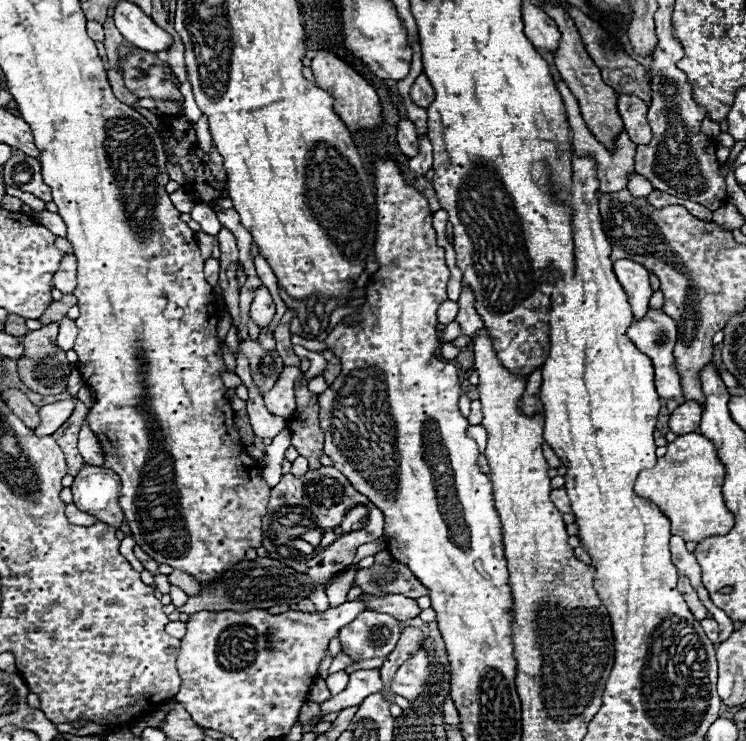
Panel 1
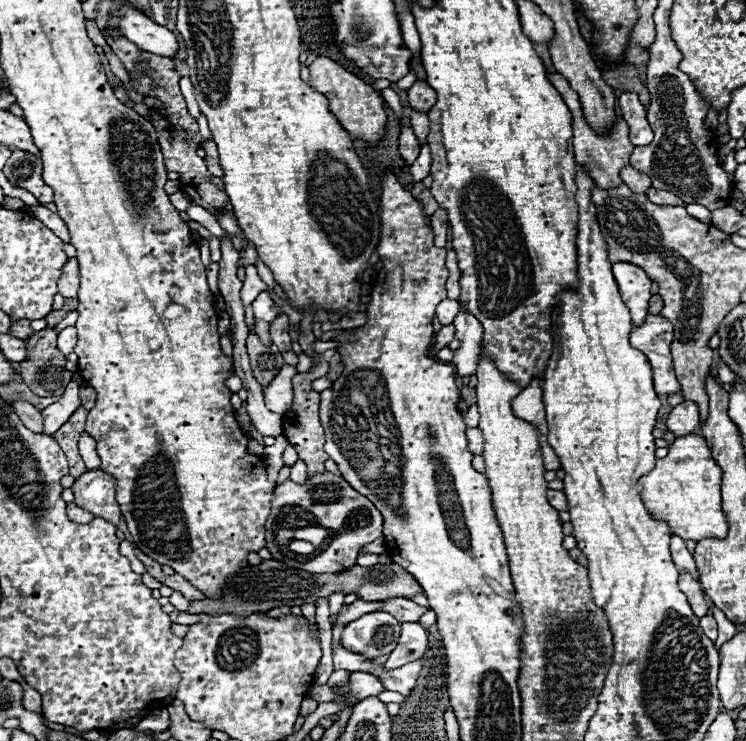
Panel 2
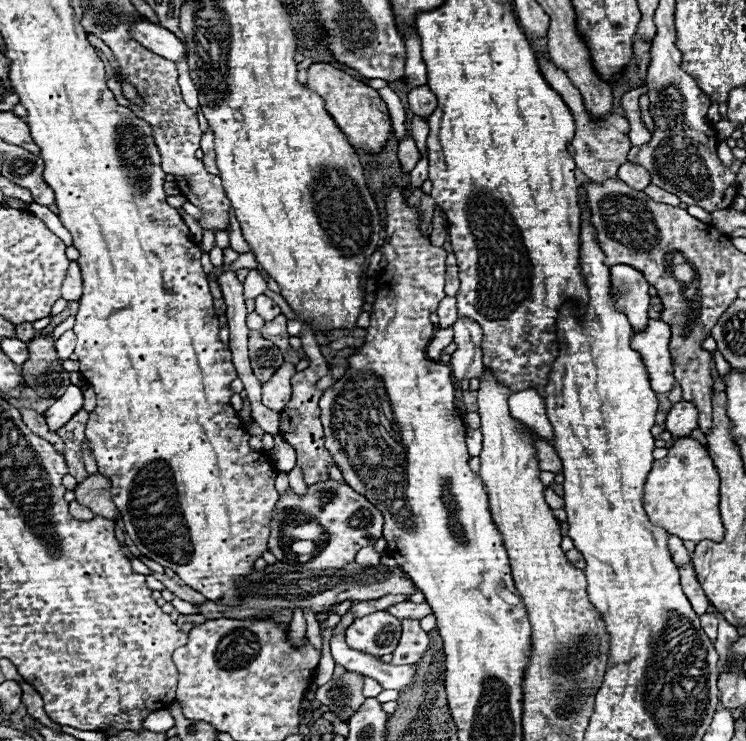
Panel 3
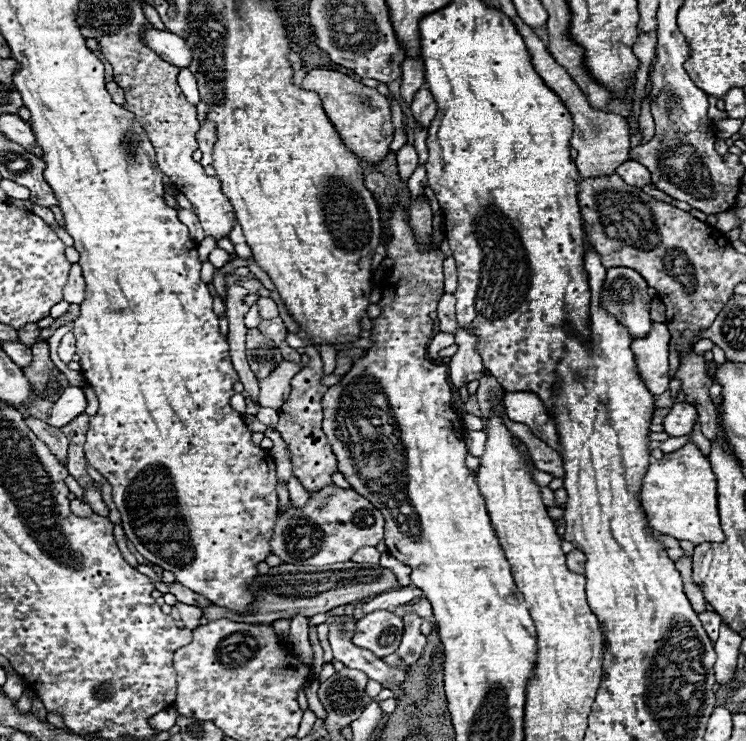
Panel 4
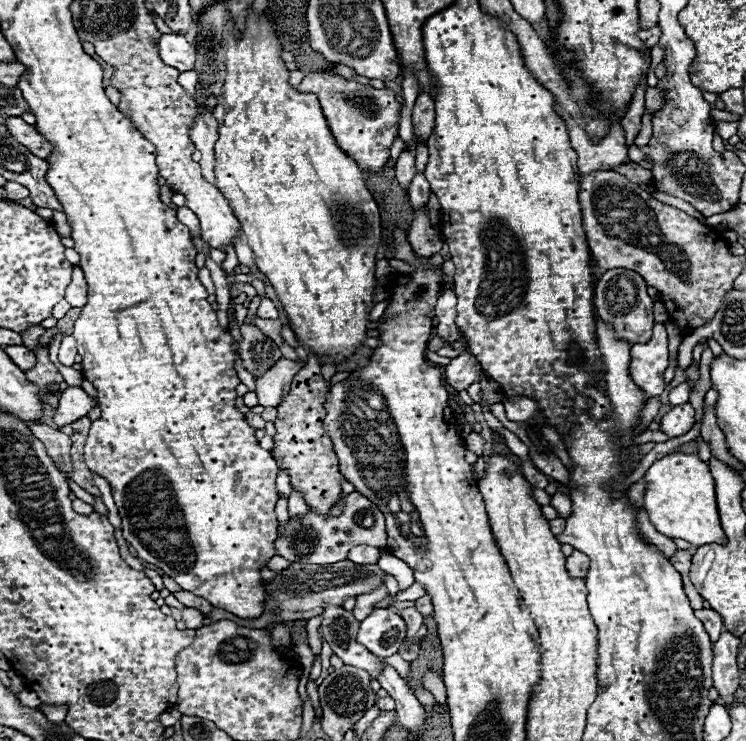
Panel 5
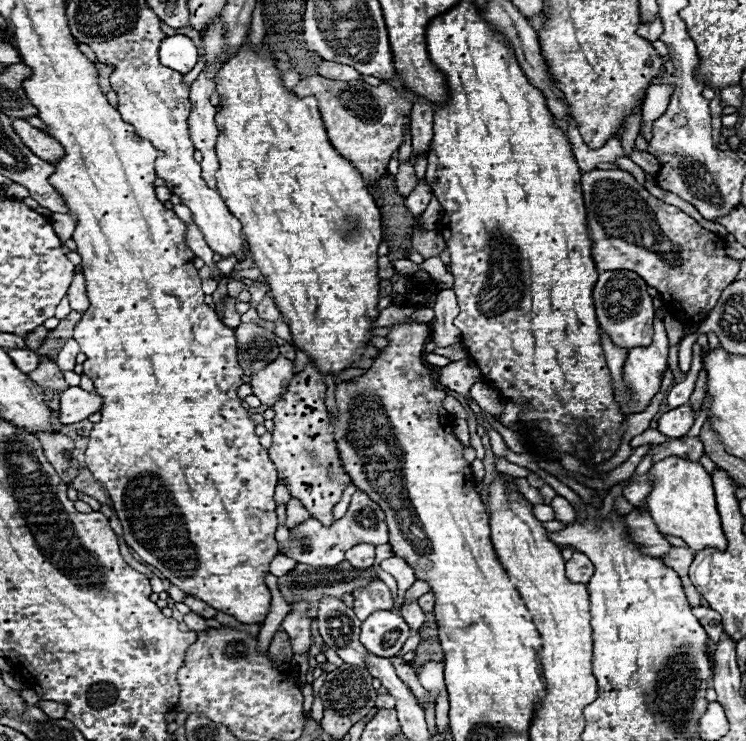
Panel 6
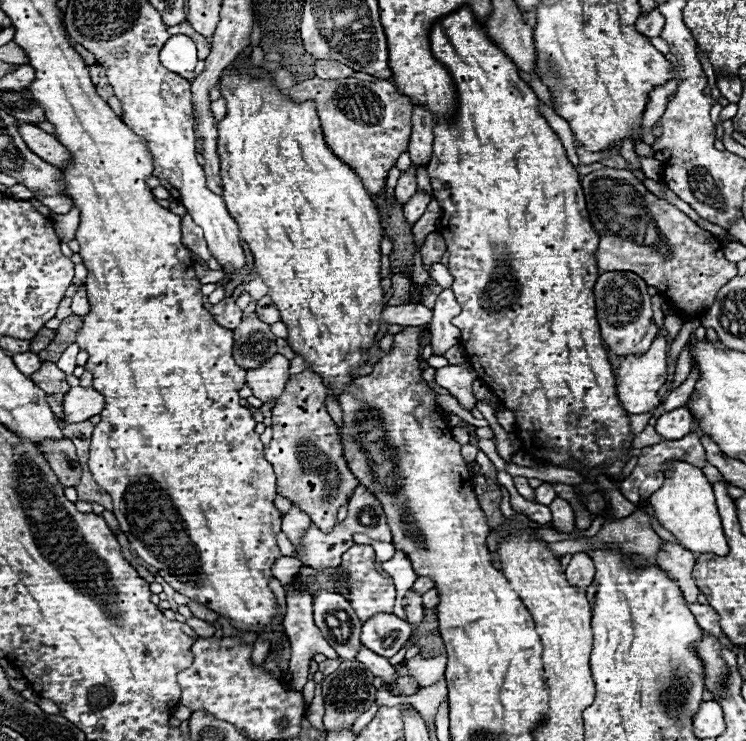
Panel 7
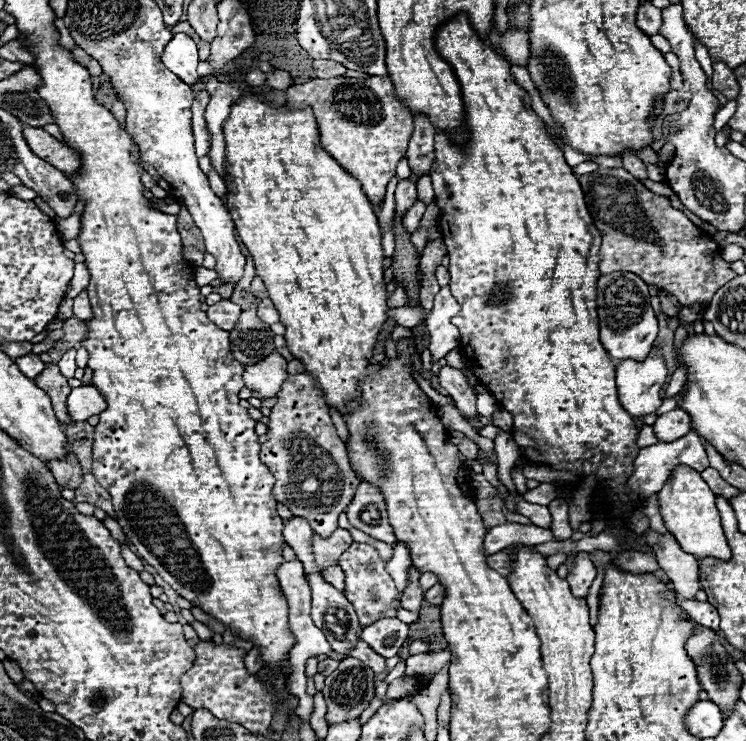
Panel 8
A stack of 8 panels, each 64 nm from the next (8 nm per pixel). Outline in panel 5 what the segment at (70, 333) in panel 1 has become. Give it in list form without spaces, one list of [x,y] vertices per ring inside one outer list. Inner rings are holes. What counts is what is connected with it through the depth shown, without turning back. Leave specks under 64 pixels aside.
[[[64,336],[62,344],[60,344],[60,354],[58,354],[60,364],[64,364],[64,366],[72,366],[76,354],[78,354],[78,350],[76,350],[76,340],[74,340],[72,336]]]

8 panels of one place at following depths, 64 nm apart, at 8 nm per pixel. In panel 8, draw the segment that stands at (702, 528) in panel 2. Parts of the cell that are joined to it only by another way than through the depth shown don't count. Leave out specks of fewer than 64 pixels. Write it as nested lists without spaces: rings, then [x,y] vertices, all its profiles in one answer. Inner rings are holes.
[[[678,466],[664,488],[658,492],[660,500],[660,514],[664,518],[664,524],[670,534],[678,540],[684,552],[702,558],[718,558],[718,560],[730,560],[730,546],[724,538],[722,526],[720,526],[720,514],[716,508],[716,496],[708,488],[708,484],[700,478],[698,472],[694,472],[688,466]]]

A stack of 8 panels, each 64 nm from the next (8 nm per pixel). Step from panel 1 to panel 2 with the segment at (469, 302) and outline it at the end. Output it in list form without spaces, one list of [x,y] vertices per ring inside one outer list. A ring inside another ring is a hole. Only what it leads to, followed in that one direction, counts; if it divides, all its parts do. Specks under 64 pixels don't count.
[[[460,312],[454,318],[454,328],[456,328],[456,338],[460,340],[460,348],[454,352],[452,364],[456,366],[458,376],[472,376],[478,370],[478,360],[480,360],[480,344],[482,344],[482,324],[474,320],[468,312]]]

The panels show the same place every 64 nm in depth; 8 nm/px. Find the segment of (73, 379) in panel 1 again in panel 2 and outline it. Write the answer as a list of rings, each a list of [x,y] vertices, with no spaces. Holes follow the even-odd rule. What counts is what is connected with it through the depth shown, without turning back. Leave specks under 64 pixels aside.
[[[72,380],[68,384],[66,392],[62,394],[62,398],[42,410],[42,416],[44,416],[44,434],[54,434],[62,424],[66,424],[66,420],[76,412],[76,408],[82,406],[78,388],[80,388],[80,384],[76,380]]]

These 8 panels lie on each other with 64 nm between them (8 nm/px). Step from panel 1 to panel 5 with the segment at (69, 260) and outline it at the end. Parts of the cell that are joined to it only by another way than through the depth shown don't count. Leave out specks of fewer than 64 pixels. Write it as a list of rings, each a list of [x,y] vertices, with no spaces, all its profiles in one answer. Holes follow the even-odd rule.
[[[76,266],[72,272],[72,282],[66,288],[66,300],[72,304],[72,308],[84,308],[88,298],[86,298],[86,280],[82,276],[82,270]]]

